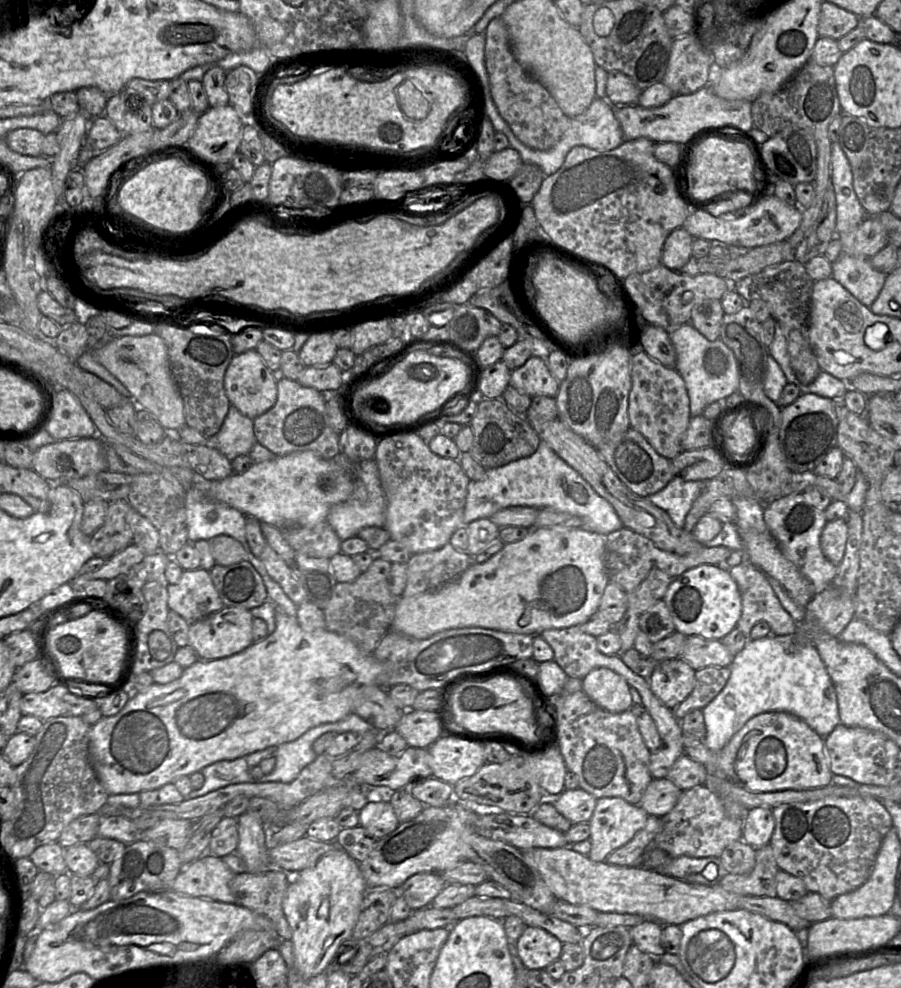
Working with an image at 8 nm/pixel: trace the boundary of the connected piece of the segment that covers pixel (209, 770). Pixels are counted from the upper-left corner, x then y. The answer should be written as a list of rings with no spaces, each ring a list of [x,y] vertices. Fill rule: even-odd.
[[[245,757],[217,761],[204,767],[200,772],[205,778],[203,786],[198,790],[193,789],[185,798],[197,798],[231,784],[253,782]]]

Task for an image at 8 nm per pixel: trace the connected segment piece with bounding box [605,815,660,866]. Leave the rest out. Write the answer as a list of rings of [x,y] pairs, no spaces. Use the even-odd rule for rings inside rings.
[[[648,816],[645,826],[625,845],[611,852],[605,862],[620,866],[642,865],[642,859],[657,835],[660,817]]]

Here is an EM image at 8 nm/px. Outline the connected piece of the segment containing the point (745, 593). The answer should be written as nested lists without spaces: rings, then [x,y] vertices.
[[[744,560],[741,564],[731,567],[729,572],[737,583],[742,600],[742,614],[736,628],[749,636],[752,628],[758,622],[765,621],[770,625],[774,635],[795,635],[798,624],[781,605],[765,573],[752,563],[744,562]]]

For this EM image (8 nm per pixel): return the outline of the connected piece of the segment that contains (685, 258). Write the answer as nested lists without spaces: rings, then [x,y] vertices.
[[[683,227],[673,230],[664,242],[661,264],[679,272],[692,257],[693,241],[694,237]]]

